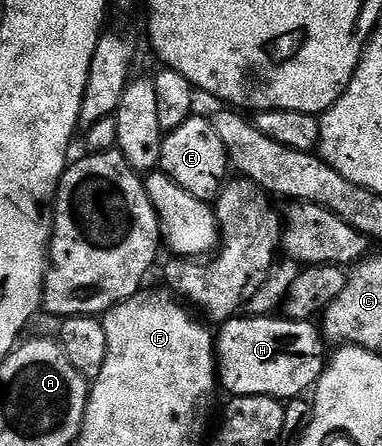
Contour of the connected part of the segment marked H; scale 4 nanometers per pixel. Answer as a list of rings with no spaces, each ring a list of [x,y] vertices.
[[[238,316],[220,323],[215,334],[215,349],[217,351],[217,369],[219,382],[222,387],[230,390],[230,395],[242,398],[243,396],[263,396],[269,394],[273,398],[288,400],[300,398],[306,392],[316,387],[321,379],[322,372],[327,365],[327,343],[322,331],[313,327],[312,321],[296,322],[284,316],[278,318],[245,318]]]

